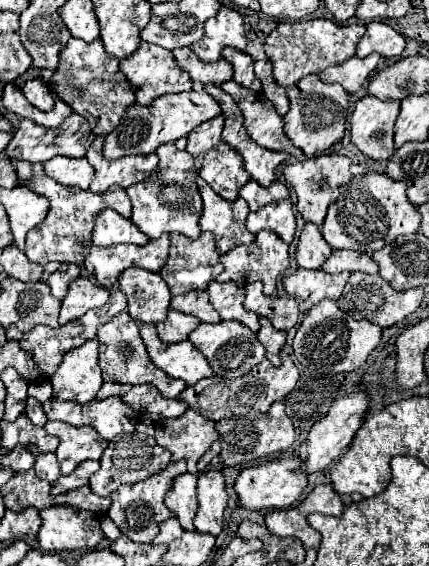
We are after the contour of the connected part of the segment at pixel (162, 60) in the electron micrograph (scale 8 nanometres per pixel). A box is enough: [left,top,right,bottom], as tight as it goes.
[120,42,192,106]

